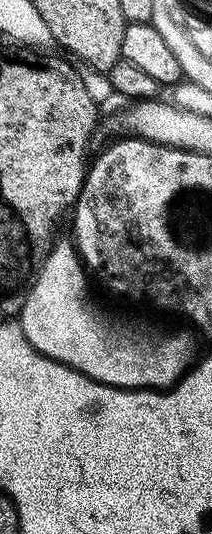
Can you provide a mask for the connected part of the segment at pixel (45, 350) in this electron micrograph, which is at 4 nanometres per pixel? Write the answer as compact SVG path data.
M74 242L57 243L48 250L39 276L33 281L23 310L17 316L29 345L37 353L110 387L166 389L175 386L196 362L196 336L183 331L172 335L142 335L122 327L115 319L106 319L91 300L91 291L87 288L89 275Z

